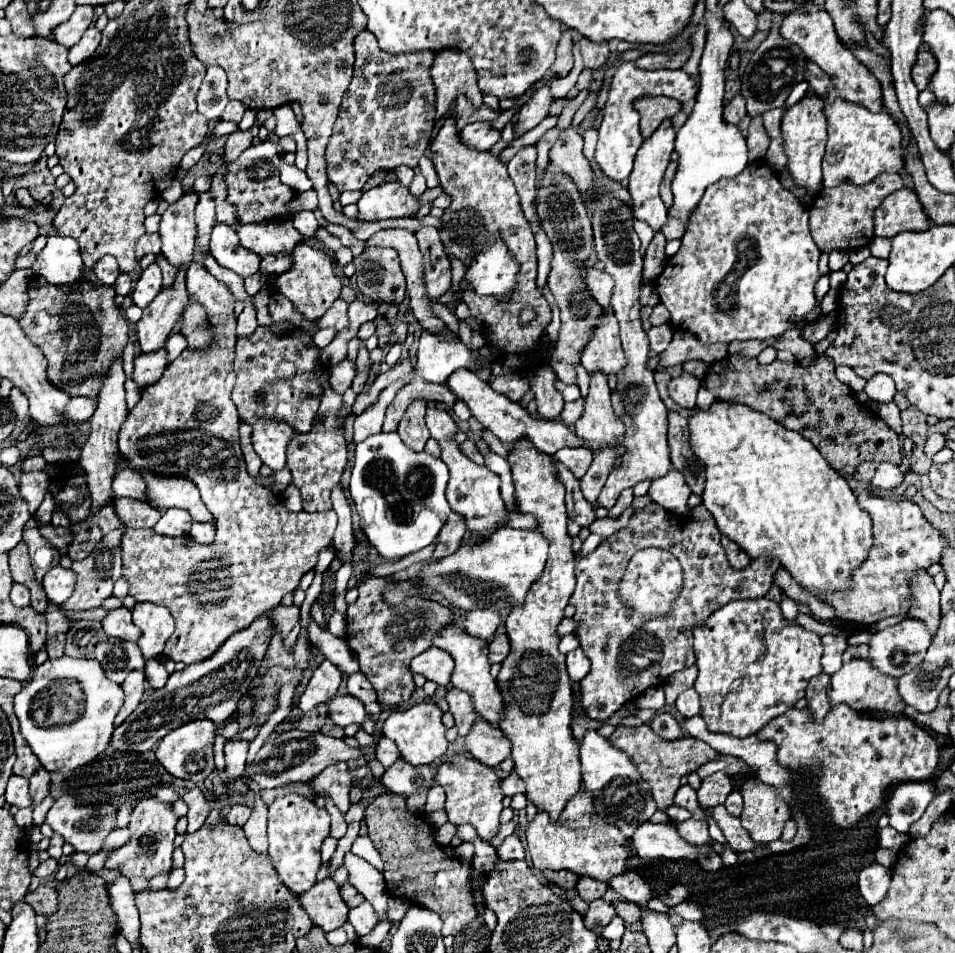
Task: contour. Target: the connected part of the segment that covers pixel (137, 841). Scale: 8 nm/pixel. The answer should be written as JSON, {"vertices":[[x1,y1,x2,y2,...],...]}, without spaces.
{"vertices":[[146,798,146,800,138,802,134,810,138,812,138,826,132,830,130,840,122,848,114,850,108,856,106,868,114,868,114,870,126,874,128,878,134,878,134,876,152,878,156,874,170,872,172,870,174,836,176,836,174,826,176,826,178,816,174,816,170,804,162,804,162,802,154,800,154,798]]}

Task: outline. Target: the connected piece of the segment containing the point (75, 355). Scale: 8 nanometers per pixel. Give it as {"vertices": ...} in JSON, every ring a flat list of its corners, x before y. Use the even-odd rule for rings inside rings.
{"vertices":[[34,276,26,292,26,312,18,322,30,342,44,352,50,384,70,396,90,396,96,400,108,366,124,350,128,340,128,324,114,304,114,288,86,280,86,286,78,294,66,294,62,286,50,286,42,276]]}

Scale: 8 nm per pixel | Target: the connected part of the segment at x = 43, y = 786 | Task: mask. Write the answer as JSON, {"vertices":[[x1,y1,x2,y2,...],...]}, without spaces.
{"vertices":[[40,766,38,772,30,778,30,796,34,798,32,806,40,804,40,802,48,796,48,782,50,782,50,776,48,776,48,772]]}

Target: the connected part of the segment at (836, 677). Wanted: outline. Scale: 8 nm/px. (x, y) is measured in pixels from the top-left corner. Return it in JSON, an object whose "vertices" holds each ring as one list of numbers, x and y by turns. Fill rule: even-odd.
{"vertices":[[868,644,848,646,844,650,844,664,836,674,832,674,832,680,830,680,830,690,828,690,830,704,834,706,838,702,846,702,854,710,880,710,880,708,884,708,884,712,902,714,904,712,904,702,898,694,896,680,882,674,880,670,874,670,874,666,870,666,870,662,864,654,870,654]]}

